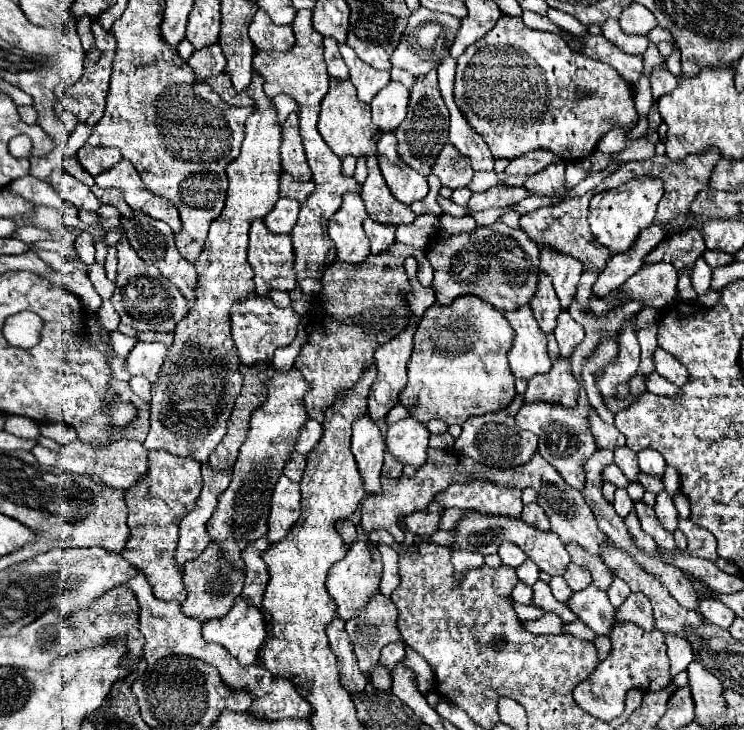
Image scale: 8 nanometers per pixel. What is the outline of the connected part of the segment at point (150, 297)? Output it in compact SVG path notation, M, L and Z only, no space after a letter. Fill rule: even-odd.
M123 238L117 244L117 250L115 246L109 246L104 267L109 280L115 282L117 277L115 296L111 298L111 302L119 312L123 324L133 326L139 332L145 330L169 332L175 330L177 322L181 322L187 316L187 300L183 300L183 294L167 278L163 278L153 264L141 260L127 242L127 238ZM117 260L119 260L119 270L117 270Z

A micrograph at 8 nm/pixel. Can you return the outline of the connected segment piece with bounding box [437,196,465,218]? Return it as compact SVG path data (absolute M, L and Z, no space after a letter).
M437 198L437 202L439 202L439 206L443 208L443 214L449 214L449 216L453 216L453 218L461 218L463 214L465 214L465 206L459 206L459 204L455 204L455 202L451 202L449 198Z

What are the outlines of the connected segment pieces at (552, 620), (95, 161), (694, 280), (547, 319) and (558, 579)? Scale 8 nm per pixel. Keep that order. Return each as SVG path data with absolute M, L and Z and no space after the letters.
M543 614L537 620L523 620L521 624L527 632L537 634L537 636L539 634L559 634L561 626L563 626L563 622L557 616L551 616L551 614Z
M85 144L77 150L77 160L91 176L97 176L111 168L115 162L119 162L121 156L115 148L95 148L91 144Z
M699 258L691 272L691 286L697 292L697 296L703 296L703 294L707 294L709 284L711 284L711 268L707 266L707 262L703 258Z
M541 274L539 280L539 292L531 300L531 310L535 320L539 322L539 328L543 334L551 334L557 328L557 316L561 312L559 298L555 296L555 288L551 288L551 280Z
M555 576L555 578L551 578L549 588L551 588L553 596L555 596L559 602L563 602L563 604L567 604L567 600L571 598L571 590L569 590L569 586L567 586L567 582L565 582L563 576Z

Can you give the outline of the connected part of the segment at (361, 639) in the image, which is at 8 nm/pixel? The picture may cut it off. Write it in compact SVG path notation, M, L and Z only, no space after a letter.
M379 594L377 600L363 608L363 616L347 622L347 634L351 636L355 646L359 670L367 678L371 678L381 648L393 640L401 640L395 604L387 596Z

